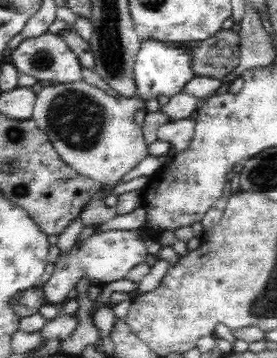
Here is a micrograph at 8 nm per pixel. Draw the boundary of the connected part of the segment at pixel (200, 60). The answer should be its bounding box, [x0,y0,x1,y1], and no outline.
[188,29,240,80]

